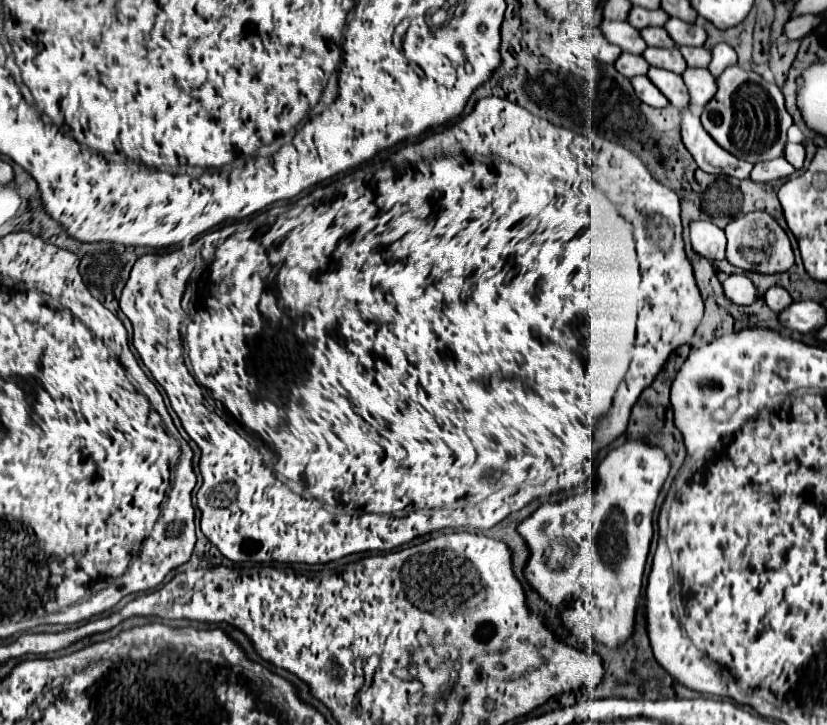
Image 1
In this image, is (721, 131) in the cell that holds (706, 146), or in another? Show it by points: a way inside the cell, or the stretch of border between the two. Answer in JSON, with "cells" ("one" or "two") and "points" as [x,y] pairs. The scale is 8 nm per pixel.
{"cells":"two","points":[[701,116],[704,129],[722,149],[726,149],[728,153],[731,153],[738,159],[743,159],[753,164]]}

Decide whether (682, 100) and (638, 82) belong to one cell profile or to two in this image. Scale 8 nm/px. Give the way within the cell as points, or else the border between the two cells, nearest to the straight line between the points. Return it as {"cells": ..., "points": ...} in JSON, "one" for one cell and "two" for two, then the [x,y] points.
{"cells":"two","points":[[647,75],[648,79],[650,79],[650,81],[654,83],[654,85],[670,100],[671,104]]}

